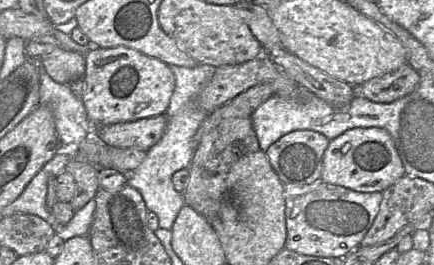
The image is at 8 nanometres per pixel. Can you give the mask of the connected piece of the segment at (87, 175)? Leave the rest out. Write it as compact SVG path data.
M70 159L65 167L65 172L69 173L76 183L76 192L69 202L74 211L84 207L91 199L94 199L99 190L98 167L86 162Z

